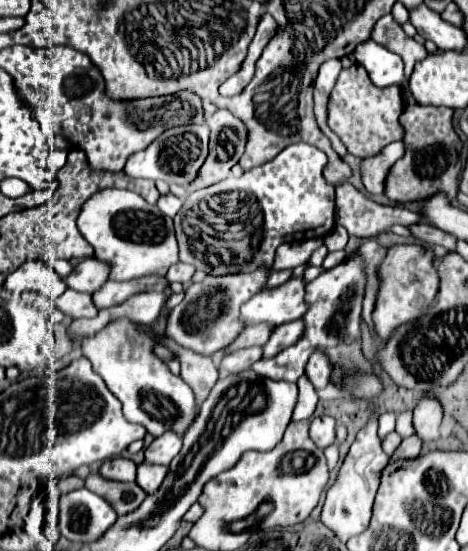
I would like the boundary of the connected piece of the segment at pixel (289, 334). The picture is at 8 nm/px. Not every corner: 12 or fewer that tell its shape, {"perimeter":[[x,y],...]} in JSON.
{"perimeter":[[302,320],[276,326],[264,346],[266,358],[298,342],[304,334]]}

